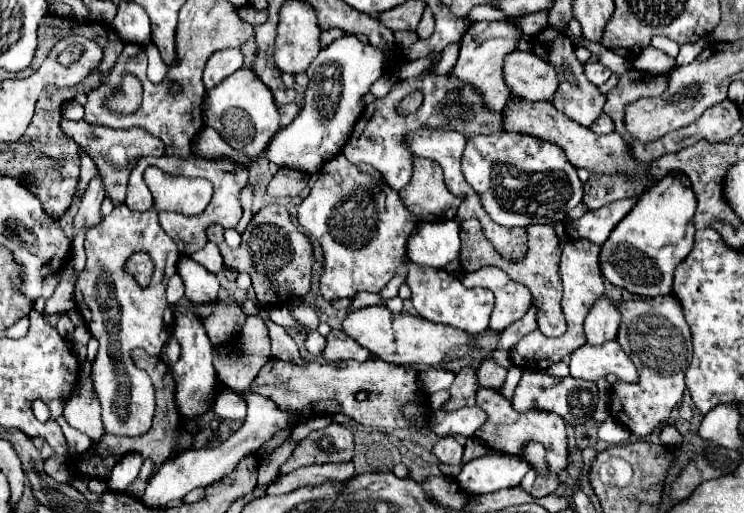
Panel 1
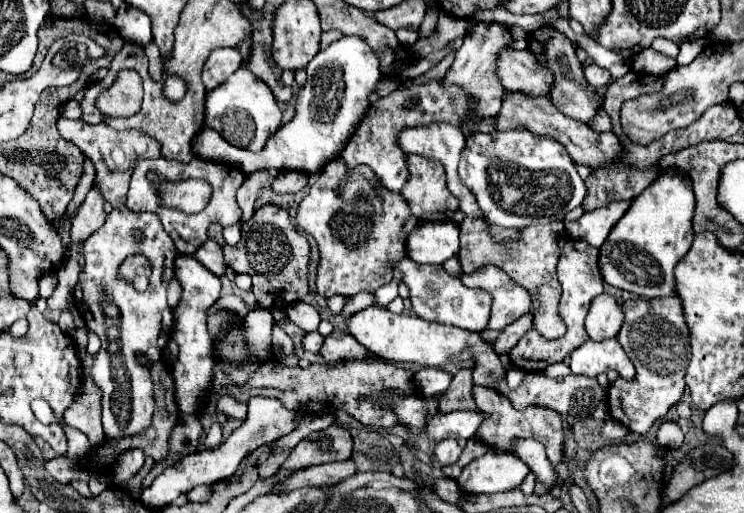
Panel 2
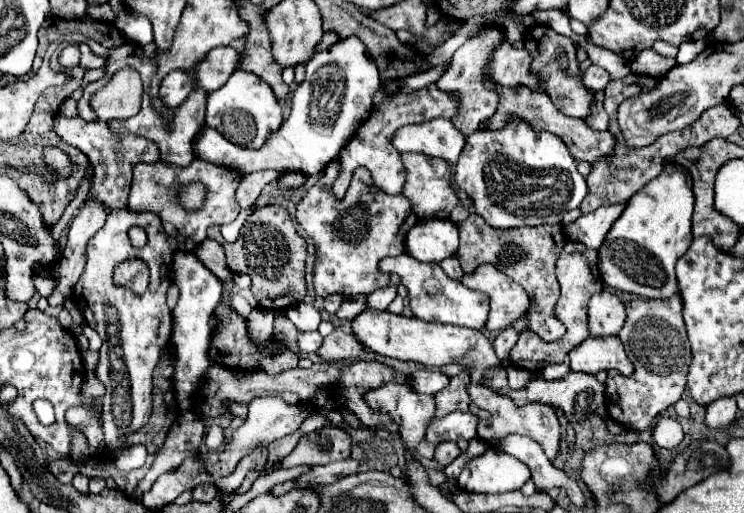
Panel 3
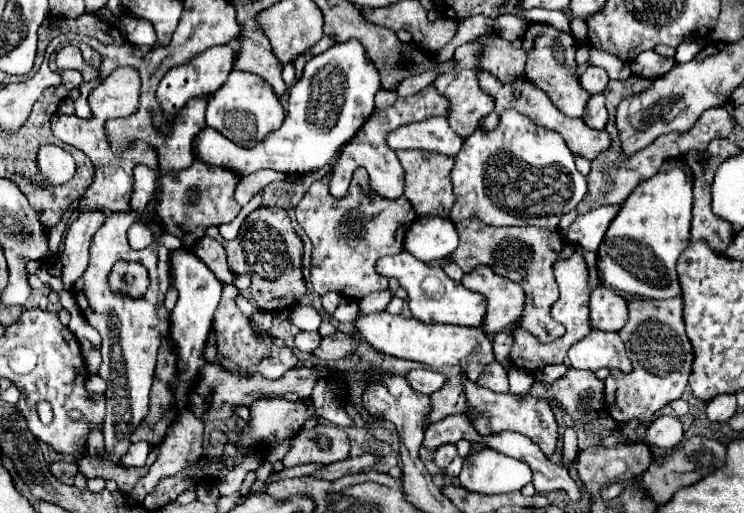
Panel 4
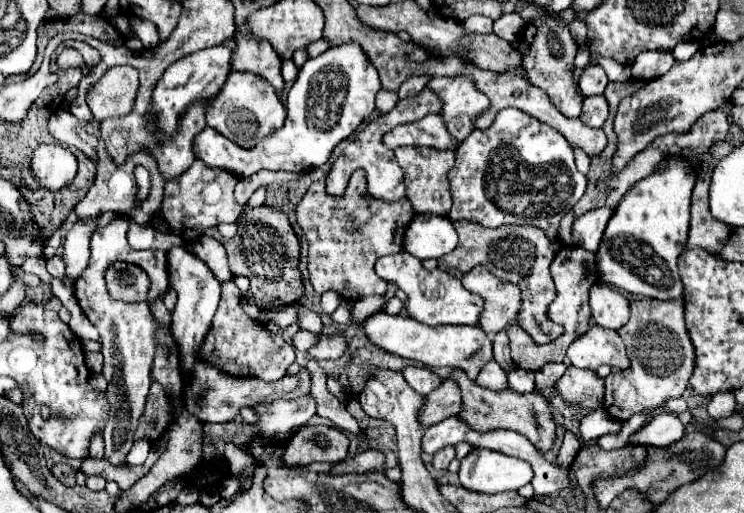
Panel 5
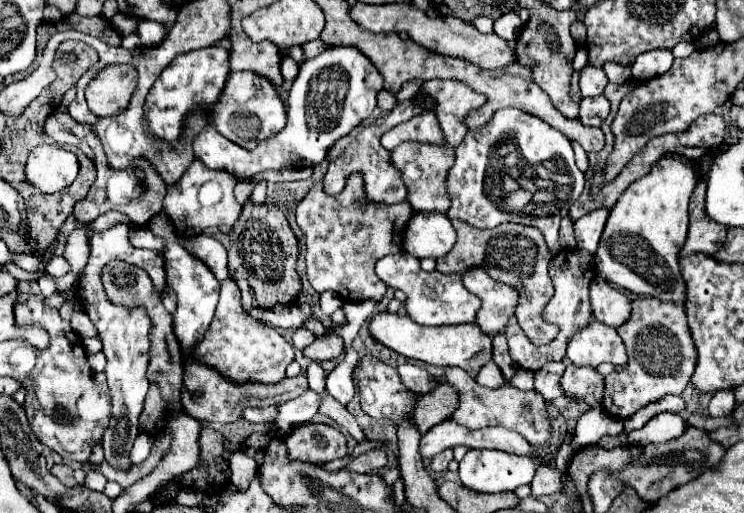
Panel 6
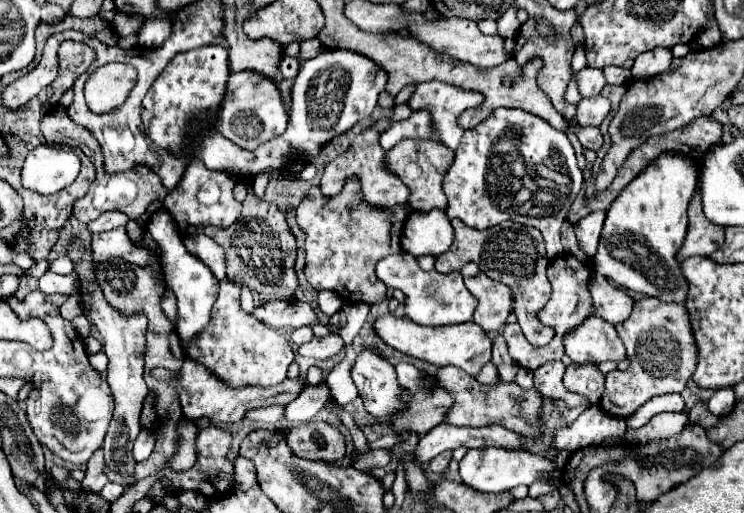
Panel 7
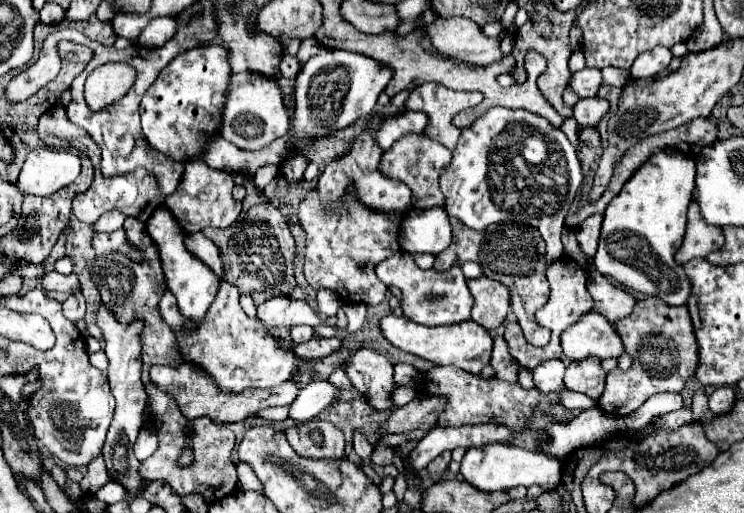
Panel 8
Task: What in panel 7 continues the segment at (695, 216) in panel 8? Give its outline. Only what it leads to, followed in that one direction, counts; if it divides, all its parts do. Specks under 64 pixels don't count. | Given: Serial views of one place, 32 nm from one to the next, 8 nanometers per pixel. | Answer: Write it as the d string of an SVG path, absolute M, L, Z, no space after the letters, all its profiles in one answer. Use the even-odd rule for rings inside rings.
M696 188L690 208L688 208L688 234L684 240L684 246L678 252L678 260L686 260L690 256L710 256L724 244L724 228L708 222L708 218L702 212L702 200L700 200L700 188Z

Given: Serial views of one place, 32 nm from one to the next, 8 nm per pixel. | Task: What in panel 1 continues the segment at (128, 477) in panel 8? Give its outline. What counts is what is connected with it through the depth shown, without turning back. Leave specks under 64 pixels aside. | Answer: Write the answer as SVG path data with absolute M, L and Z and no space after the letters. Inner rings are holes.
M148 166L144 172L144 180L154 196L154 208L138 212L126 208L126 204L120 204L114 206L114 210L106 218L102 218L98 226L88 230L84 242L88 262L74 288L76 308L84 316L90 334L100 342L98 356L92 366L92 382L102 406L104 430L116 436L138 436L148 432L156 406L152 380L144 370L134 366L130 350L144 348L148 354L160 356L174 324L174 314L170 310L170 304L166 302L166 262L178 262L180 252L158 224L156 208L162 206L160 196L170 196L172 208L176 208L174 202L182 202L180 196L190 196L192 208L200 210L204 210L212 198L212 184L202 178L172 176L156 166ZM136 252L148 252L156 264L154 278L146 288L136 286L136 280L124 268L128 258Z

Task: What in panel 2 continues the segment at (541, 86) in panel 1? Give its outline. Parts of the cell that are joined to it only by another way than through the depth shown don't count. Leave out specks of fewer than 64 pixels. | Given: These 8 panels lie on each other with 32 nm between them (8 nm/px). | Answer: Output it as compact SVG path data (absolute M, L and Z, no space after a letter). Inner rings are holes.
M508 48L500 54L498 76L510 92L522 92L530 98L550 96L552 92L552 72L542 68L530 50Z

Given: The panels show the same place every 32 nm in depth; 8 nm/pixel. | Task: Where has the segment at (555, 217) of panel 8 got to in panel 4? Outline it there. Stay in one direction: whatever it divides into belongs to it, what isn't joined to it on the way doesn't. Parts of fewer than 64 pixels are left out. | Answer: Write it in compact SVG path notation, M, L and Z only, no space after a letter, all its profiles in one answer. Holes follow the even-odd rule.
M506 110L496 130L488 132L478 128L464 140L452 168L452 184L458 202L450 212L450 220L460 222L476 216L488 226L542 226L554 230L558 228L562 214L574 210L586 194L586 178L576 170L574 156L564 140L556 132L534 124L516 110Z

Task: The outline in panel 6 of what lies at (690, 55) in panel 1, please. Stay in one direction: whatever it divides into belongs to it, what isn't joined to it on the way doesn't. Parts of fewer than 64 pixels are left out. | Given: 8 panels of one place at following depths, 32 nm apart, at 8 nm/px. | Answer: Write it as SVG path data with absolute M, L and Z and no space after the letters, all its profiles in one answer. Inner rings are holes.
M680 42L680 44L676 44L672 48L672 54L674 54L674 58L688 58L694 50L696 50L696 44L692 44L692 42Z

